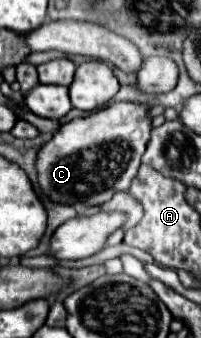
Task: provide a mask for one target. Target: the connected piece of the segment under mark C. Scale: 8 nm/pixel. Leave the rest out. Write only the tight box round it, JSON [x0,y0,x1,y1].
[35,102,151,206]

